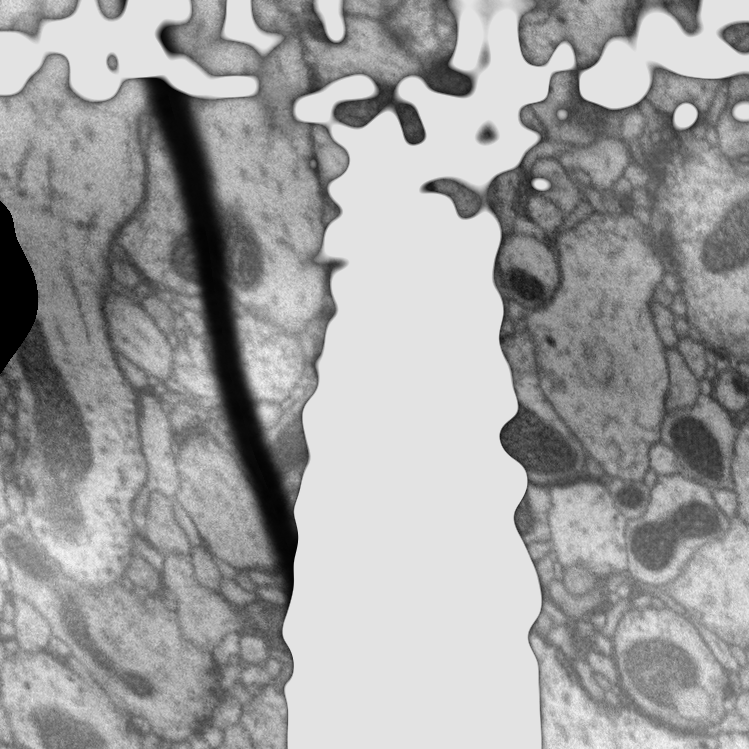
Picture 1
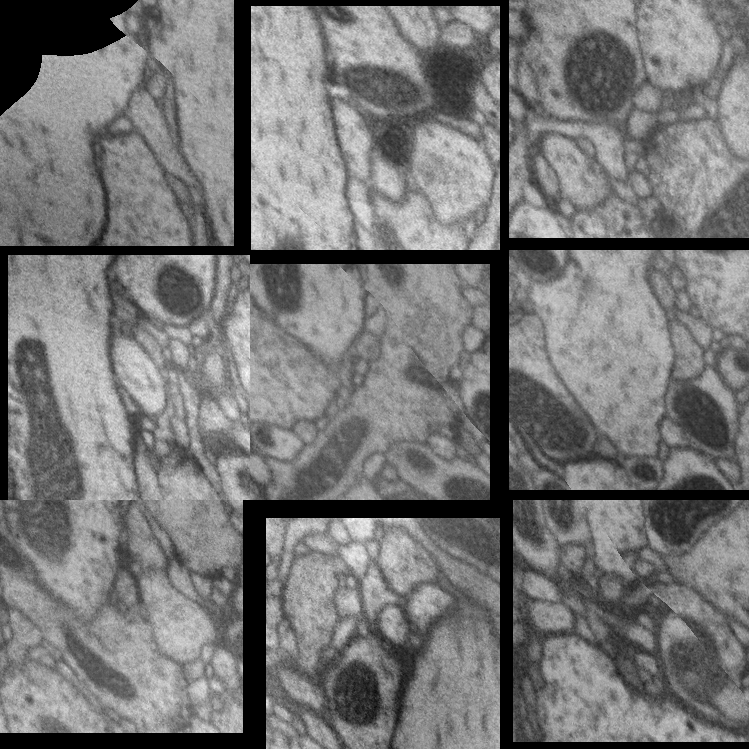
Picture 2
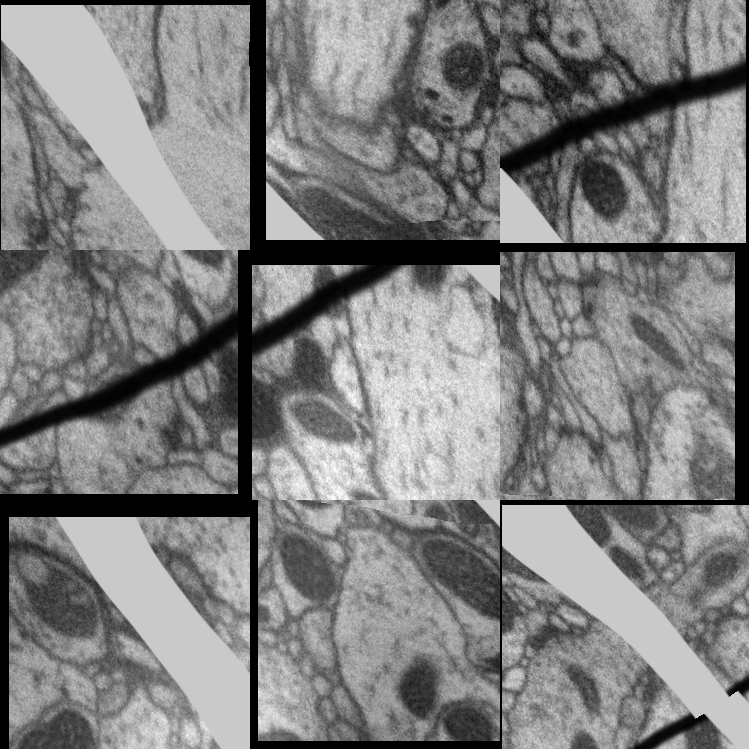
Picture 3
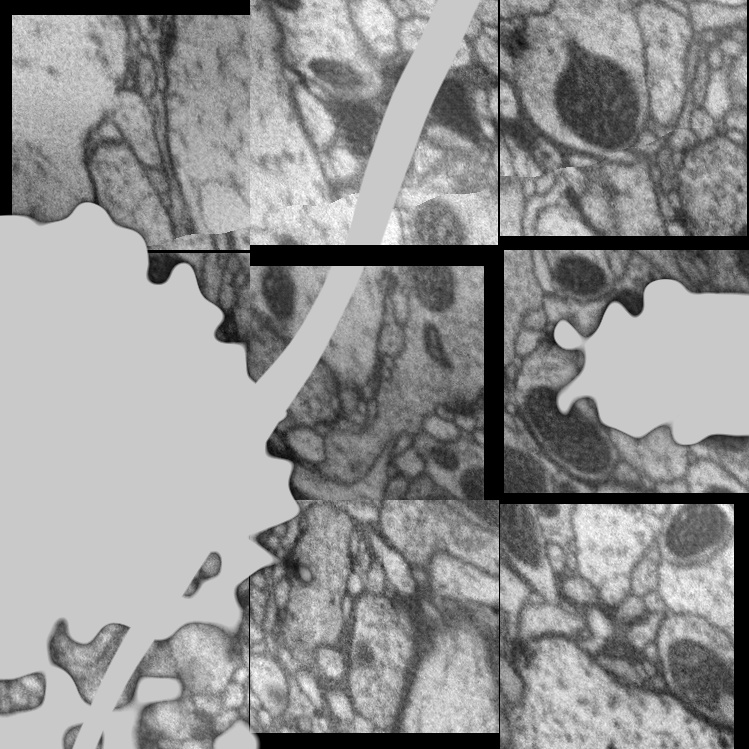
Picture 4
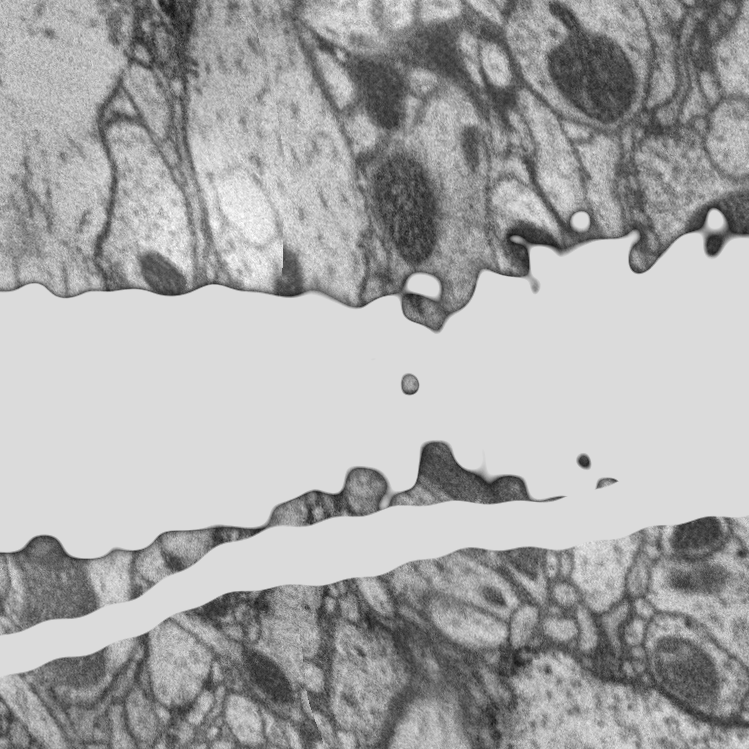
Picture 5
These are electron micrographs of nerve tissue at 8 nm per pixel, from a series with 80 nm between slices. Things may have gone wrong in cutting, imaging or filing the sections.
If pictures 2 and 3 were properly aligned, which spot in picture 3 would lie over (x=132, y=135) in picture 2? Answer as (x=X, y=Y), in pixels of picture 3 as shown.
(x=80, y=145)

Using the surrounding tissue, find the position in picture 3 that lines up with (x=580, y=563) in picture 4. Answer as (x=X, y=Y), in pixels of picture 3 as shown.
(x=168, y=724)

